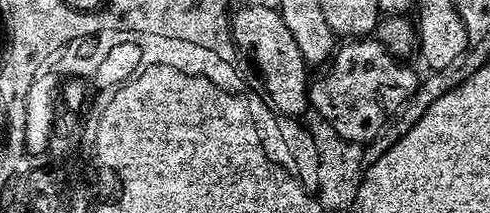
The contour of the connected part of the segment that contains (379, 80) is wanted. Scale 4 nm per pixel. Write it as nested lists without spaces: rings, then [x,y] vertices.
[[[376,37],[342,42],[334,50],[328,66],[312,76],[309,107],[329,121],[347,142],[369,143],[417,92],[419,75],[407,63],[389,52]]]

